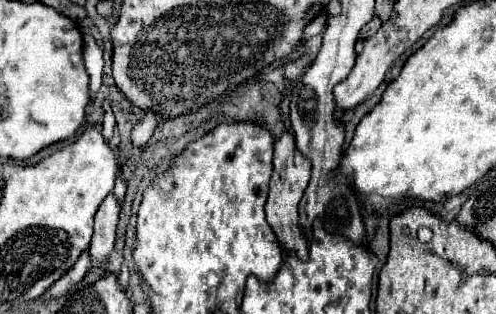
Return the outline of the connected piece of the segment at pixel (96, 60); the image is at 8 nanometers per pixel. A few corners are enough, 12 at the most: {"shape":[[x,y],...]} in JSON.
{"shape":[[85,35],[85,67],[91,103],[101,87],[103,53],[91,35]]}

